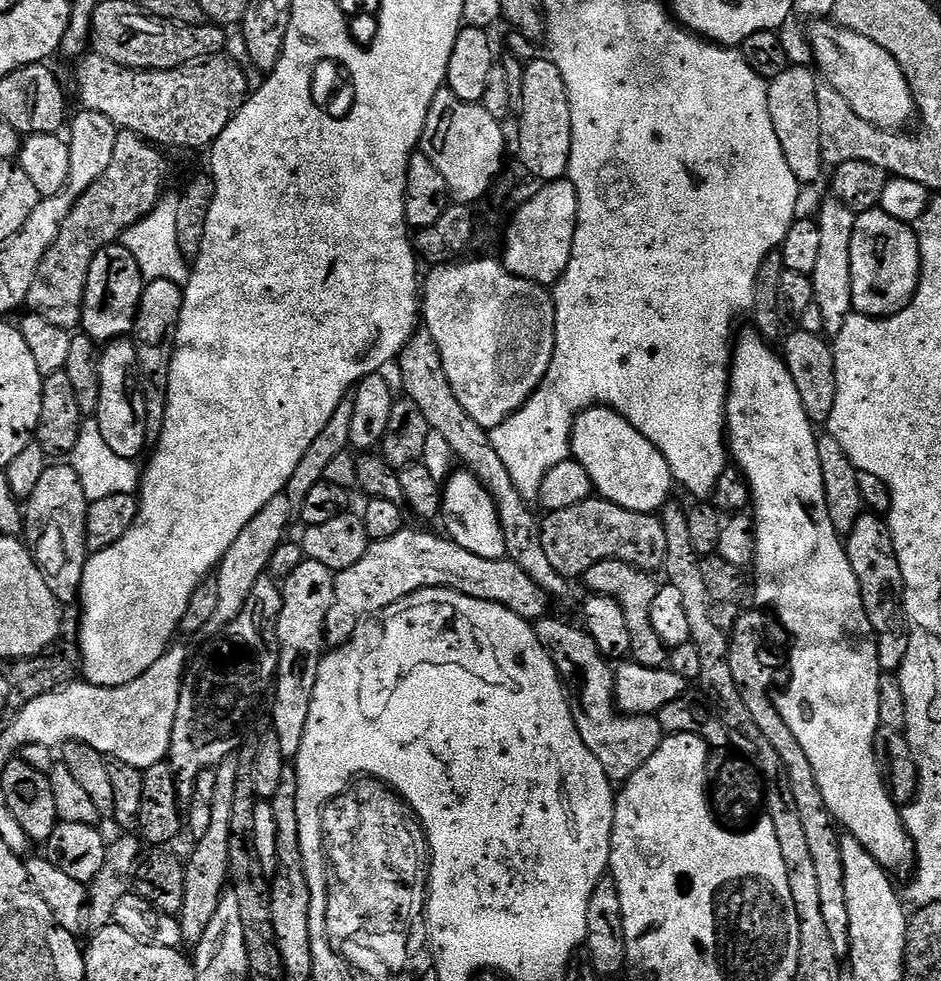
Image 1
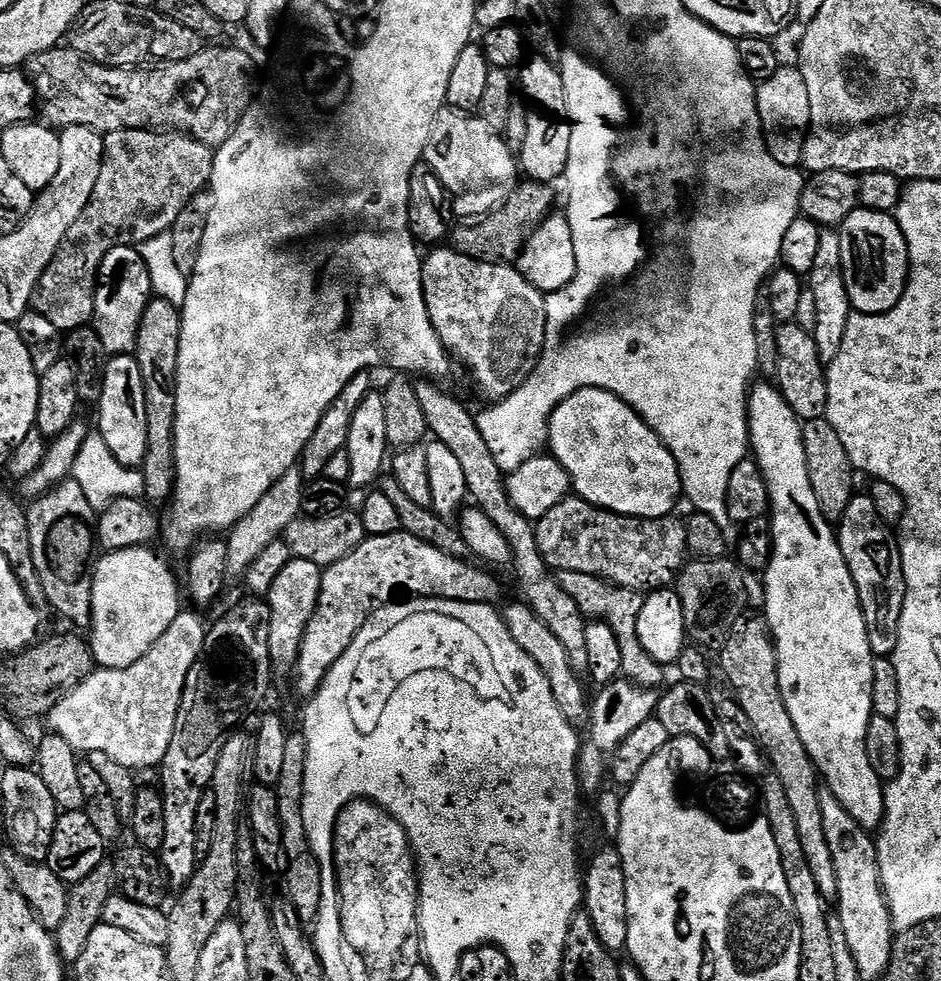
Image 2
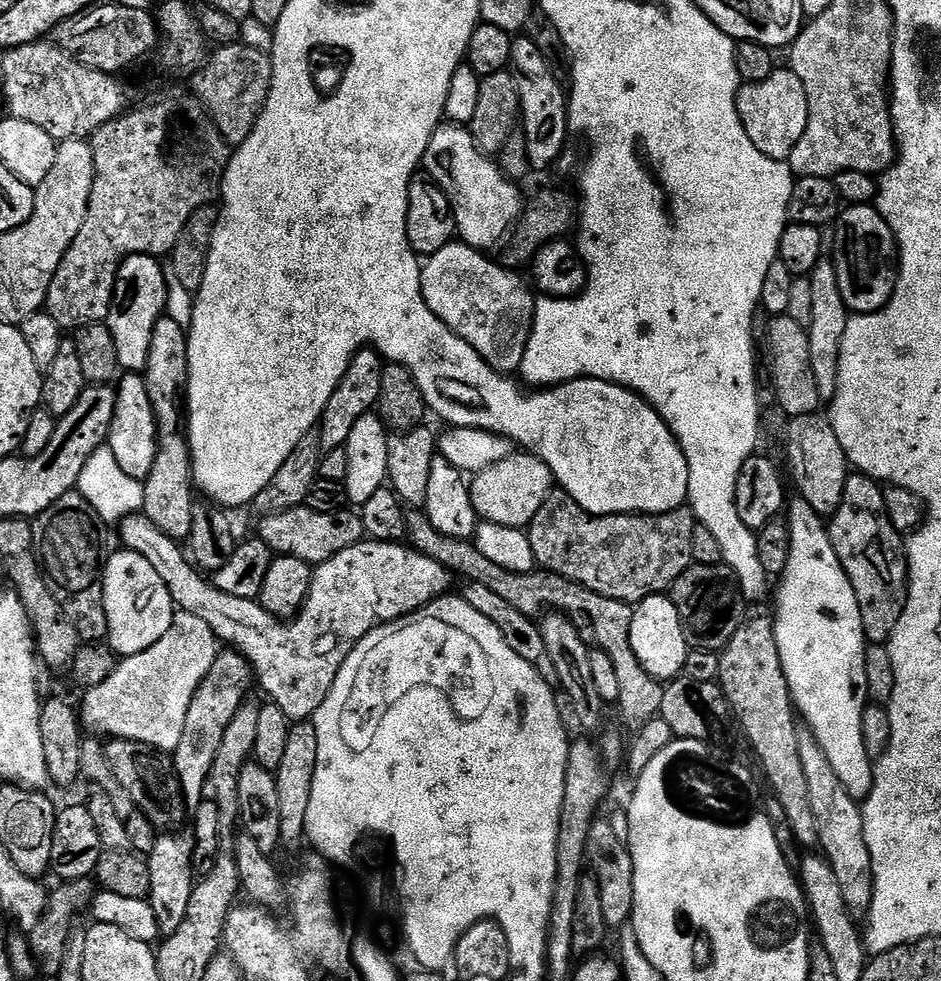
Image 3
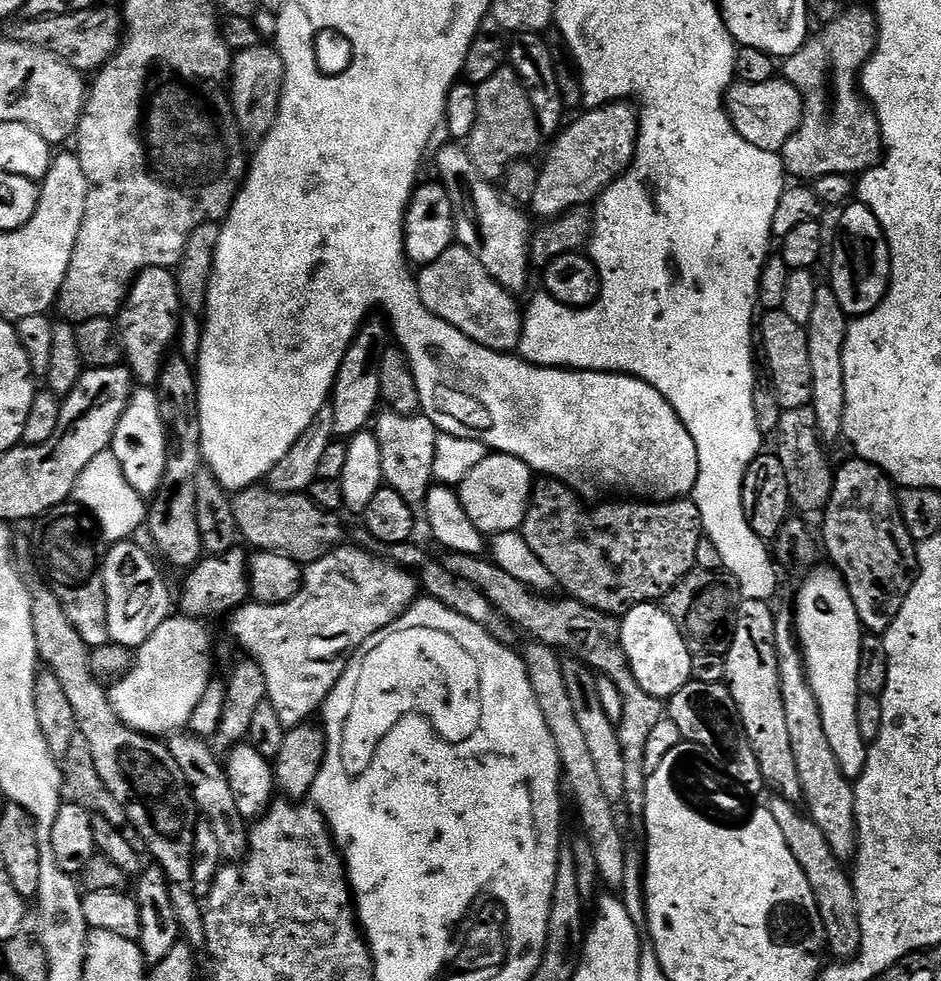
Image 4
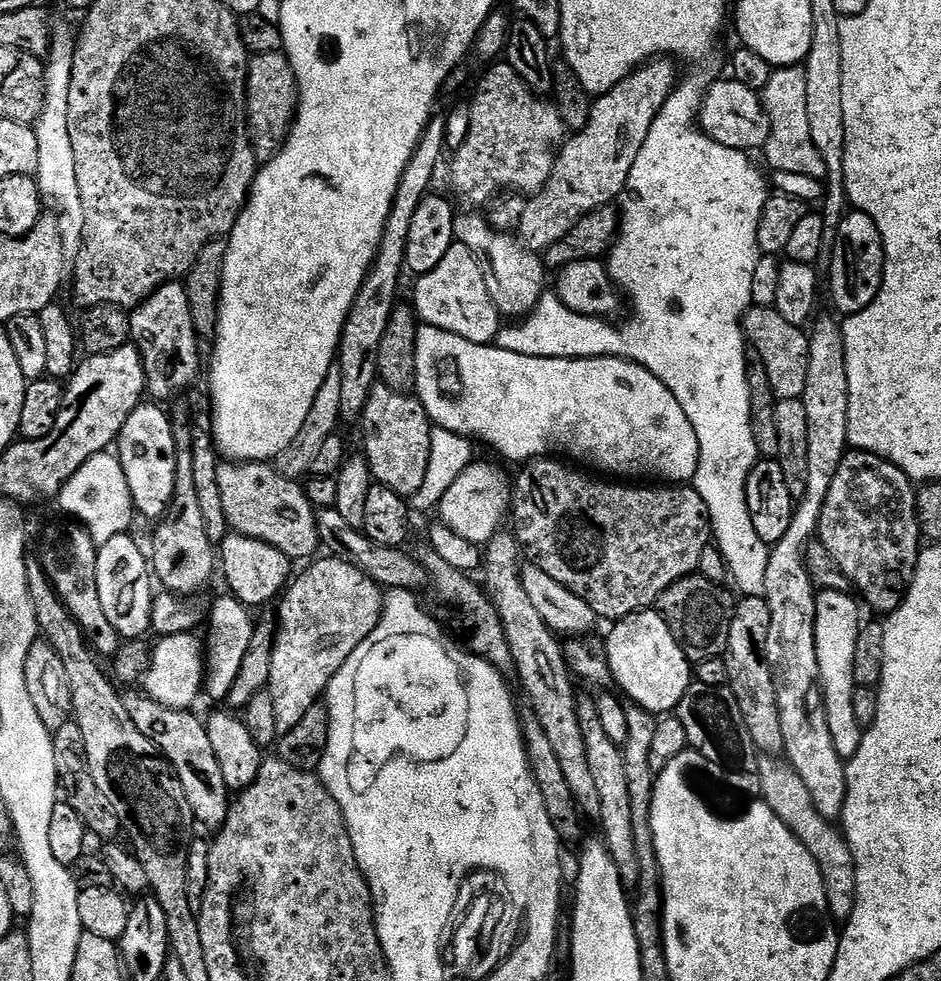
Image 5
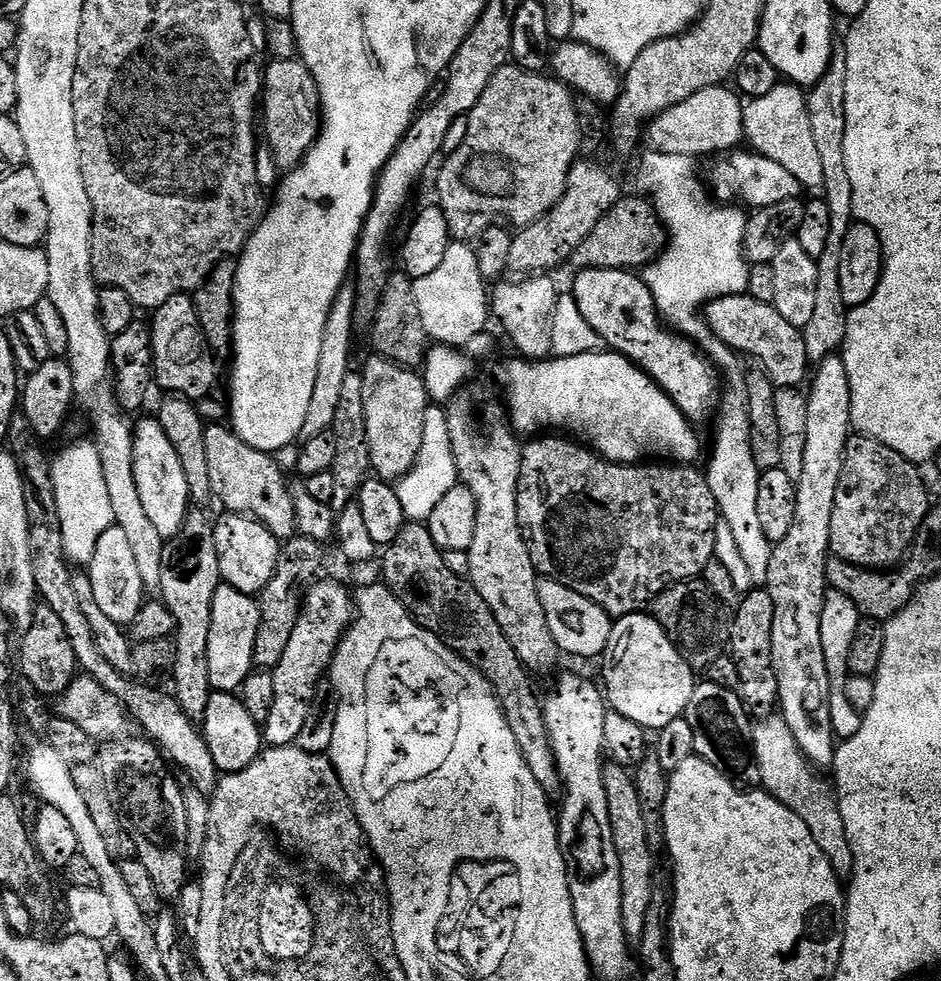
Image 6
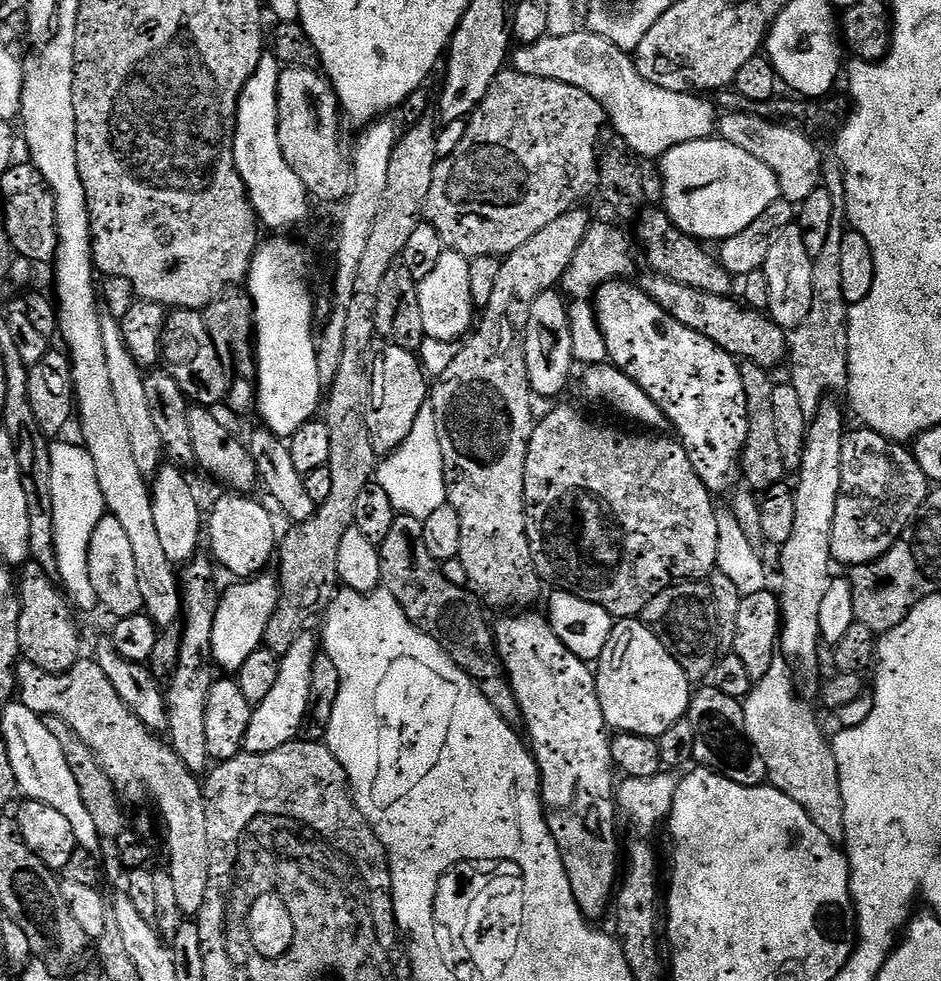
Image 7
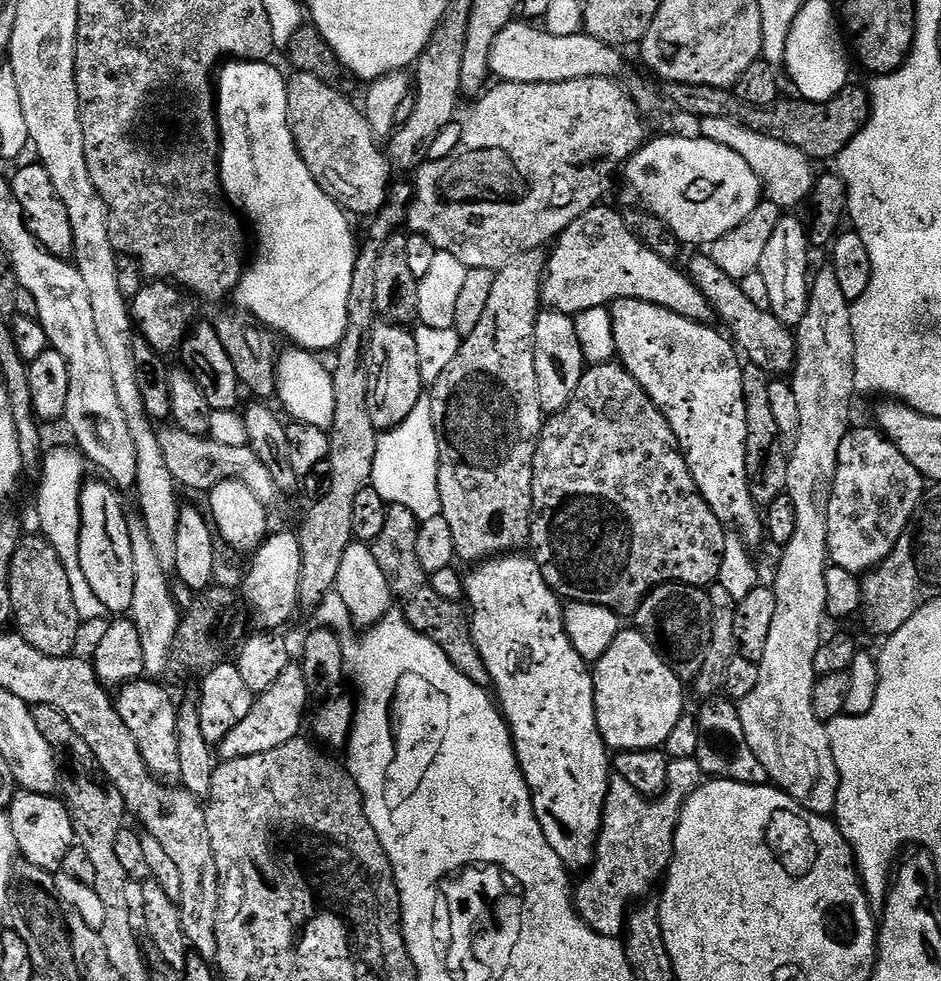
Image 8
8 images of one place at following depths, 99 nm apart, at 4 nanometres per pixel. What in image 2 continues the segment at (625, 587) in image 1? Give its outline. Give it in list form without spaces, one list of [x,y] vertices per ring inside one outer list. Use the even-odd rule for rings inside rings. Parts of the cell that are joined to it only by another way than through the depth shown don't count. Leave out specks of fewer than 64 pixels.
[[[578,570],[556,572],[554,577],[562,586],[562,590],[566,590],[566,594],[570,594],[570,598],[574,598],[574,602],[578,602],[585,617],[604,620],[606,626],[610,626],[610,630],[614,630],[614,634],[618,638],[618,650],[622,650],[623,675],[644,688],[659,689],[660,683],[664,680],[665,665],[650,658],[650,654],[646,654],[642,642],[638,642],[638,614],[642,614],[644,596],[632,588],[612,584],[594,574],[578,574]]]

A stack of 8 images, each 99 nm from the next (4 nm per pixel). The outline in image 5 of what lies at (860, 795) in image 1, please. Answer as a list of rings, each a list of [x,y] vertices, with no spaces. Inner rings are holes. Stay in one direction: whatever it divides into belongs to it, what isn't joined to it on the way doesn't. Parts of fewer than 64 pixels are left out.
[[[821,591],[816,598],[816,645],[818,646],[818,670],[824,687],[824,705],[830,722],[830,734],[834,738],[834,750],[838,750],[845,762],[858,754],[864,732],[854,718],[854,646],[858,646],[858,634],[862,617],[861,605],[847,592]],[[856,604],[857,605],[856,605]],[[860,607],[860,608],[859,608]]]

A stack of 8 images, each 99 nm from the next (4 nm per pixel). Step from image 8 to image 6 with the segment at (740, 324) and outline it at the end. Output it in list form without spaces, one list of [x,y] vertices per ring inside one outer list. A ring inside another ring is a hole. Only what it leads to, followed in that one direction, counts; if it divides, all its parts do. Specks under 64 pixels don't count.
[[[621,195],[620,200],[610,206],[604,217],[594,226],[594,230],[574,250],[570,264],[573,269],[581,268],[622,268],[640,270],[645,267],[665,247],[666,229],[660,216],[652,207],[652,201],[643,195]]]

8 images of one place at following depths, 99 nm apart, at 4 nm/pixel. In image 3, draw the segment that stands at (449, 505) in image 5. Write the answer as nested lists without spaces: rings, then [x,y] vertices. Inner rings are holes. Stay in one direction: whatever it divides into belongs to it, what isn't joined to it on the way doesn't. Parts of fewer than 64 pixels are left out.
[[[513,454],[475,473],[470,480],[470,489],[473,510],[481,521],[507,528],[527,529],[538,510],[542,510],[542,502],[546,502],[553,492],[554,481],[546,462],[531,454]]]

